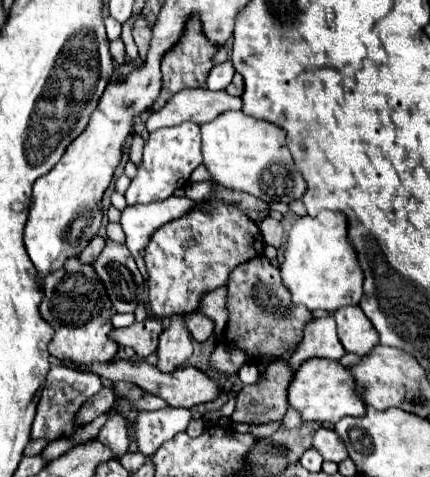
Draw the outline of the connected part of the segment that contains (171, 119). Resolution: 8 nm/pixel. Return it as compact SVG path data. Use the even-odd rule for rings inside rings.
M190 88L190 90L180 90L170 98L170 102L162 110L152 112L146 120L146 126L148 132L154 132L158 128L178 126L186 120L194 124L204 124L214 120L222 112L240 110L240 108L242 108L242 100L226 94L224 90L212 92L206 88Z

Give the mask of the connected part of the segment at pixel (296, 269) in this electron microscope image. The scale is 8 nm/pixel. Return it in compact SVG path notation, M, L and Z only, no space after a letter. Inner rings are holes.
M322 210L316 218L298 218L286 240L280 276L292 294L292 304L302 304L308 310L336 312L342 306L358 304L362 298L362 270L358 268L354 248L346 240L346 216Z

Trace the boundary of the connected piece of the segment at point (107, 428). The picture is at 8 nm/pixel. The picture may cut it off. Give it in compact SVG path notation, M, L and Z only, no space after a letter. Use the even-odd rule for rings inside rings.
M112 416L98 432L98 440L110 448L114 458L120 458L128 452L128 432L126 432L126 418Z

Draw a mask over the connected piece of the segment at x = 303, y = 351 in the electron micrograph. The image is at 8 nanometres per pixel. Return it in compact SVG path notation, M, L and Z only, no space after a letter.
M332 316L316 318L304 328L304 338L298 344L296 352L288 358L288 364L296 370L302 362L310 358L326 358L326 360L340 360L346 354L338 334L336 322Z

